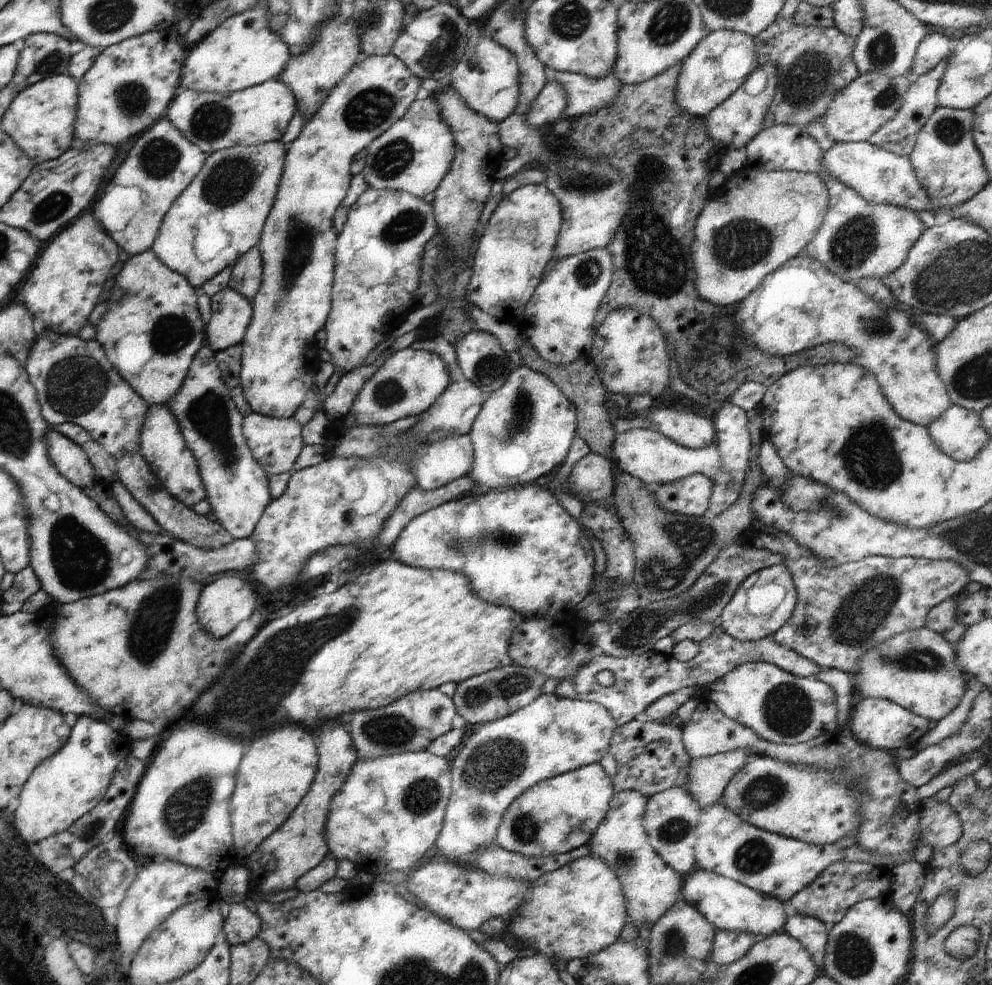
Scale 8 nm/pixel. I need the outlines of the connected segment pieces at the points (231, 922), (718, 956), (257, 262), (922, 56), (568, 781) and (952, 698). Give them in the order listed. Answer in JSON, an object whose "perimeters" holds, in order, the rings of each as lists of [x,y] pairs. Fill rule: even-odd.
{"perimeters":[[[[246,902],[230,904],[230,914],[225,919],[222,931],[231,947],[244,944],[252,938],[259,937],[264,924],[263,919],[256,914],[254,908]]],[[[726,930],[717,931],[714,940],[712,940],[712,951],[708,965],[726,967],[728,964],[740,960],[752,948],[756,940],[757,938],[750,936],[750,934],[726,932]]],[[[257,247],[248,250],[234,262],[229,288],[252,301],[260,289],[262,266],[260,250]]],[[[938,32],[926,36],[917,47],[911,75],[917,78],[934,70],[942,60],[947,60],[955,44],[955,40],[950,40]]],[[[598,762],[542,780],[508,806],[498,826],[495,842],[503,850],[527,858],[575,850],[592,839],[608,813],[614,792],[611,779]]],[[[927,627],[896,634],[888,640],[884,640],[884,643],[874,646],[870,652],[866,652],[864,658],[860,658],[858,672],[854,674],[853,682],[855,690],[863,699],[890,700],[907,710],[912,710],[914,714],[937,722],[946,718],[962,702],[969,686],[966,678],[964,678],[962,668],[958,666],[954,645],[947,642],[942,635],[929,630]]]]}

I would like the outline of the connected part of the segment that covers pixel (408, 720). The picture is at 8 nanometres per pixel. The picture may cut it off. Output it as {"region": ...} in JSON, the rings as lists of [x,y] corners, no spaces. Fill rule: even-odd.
{"region":[[[434,688],[407,693],[374,710],[356,710],[346,719],[346,725],[354,742],[357,760],[370,760],[400,752],[426,751],[436,738],[453,730],[452,720],[456,714],[453,698]]]}

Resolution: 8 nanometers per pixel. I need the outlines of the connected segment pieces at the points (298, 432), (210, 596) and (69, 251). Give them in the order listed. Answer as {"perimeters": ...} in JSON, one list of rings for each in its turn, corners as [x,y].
{"perimeters":[[[[252,412],[242,418],[242,430],[246,444],[252,452],[252,457],[269,476],[292,472],[298,456],[306,446],[304,438],[302,438],[302,430],[292,417],[280,419]]],[[[222,576],[213,582],[203,584],[196,605],[196,618],[199,626],[215,639],[230,635],[244,620],[251,618],[256,610],[256,596],[251,586],[236,578],[236,576]]],[[[86,214],[66,226],[48,244],[48,248],[33,259],[33,265],[19,287],[21,302],[32,315],[38,315],[46,329],[52,329],[57,334],[86,335],[90,328],[85,323],[95,305],[105,296],[103,283],[113,276],[118,265],[120,249],[117,243],[108,236],[103,224],[92,215]]]]}

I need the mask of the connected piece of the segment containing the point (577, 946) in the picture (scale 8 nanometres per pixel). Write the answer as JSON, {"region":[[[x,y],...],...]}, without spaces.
{"region":[[[592,856],[564,864],[532,883],[528,900],[509,922],[507,933],[518,938],[520,946],[534,948],[553,961],[585,958],[612,946],[627,924],[628,912],[624,890],[608,862]]]}

